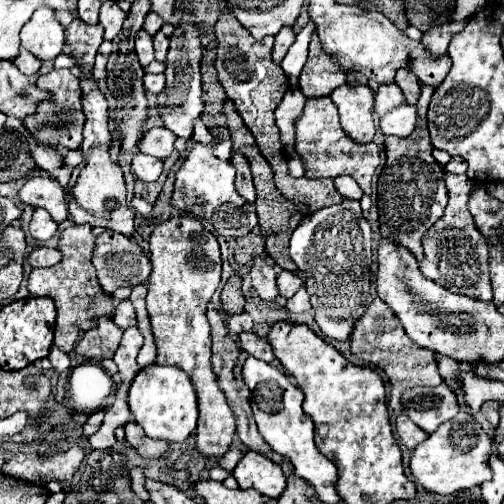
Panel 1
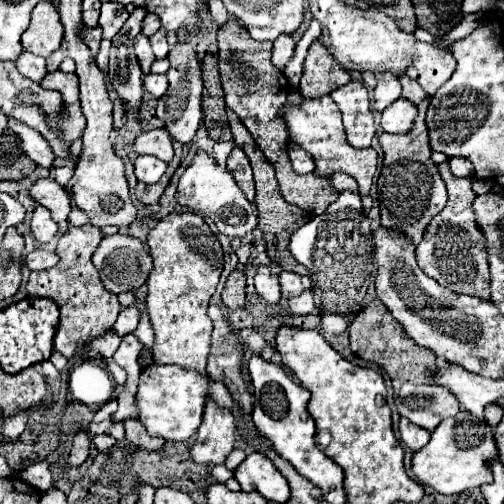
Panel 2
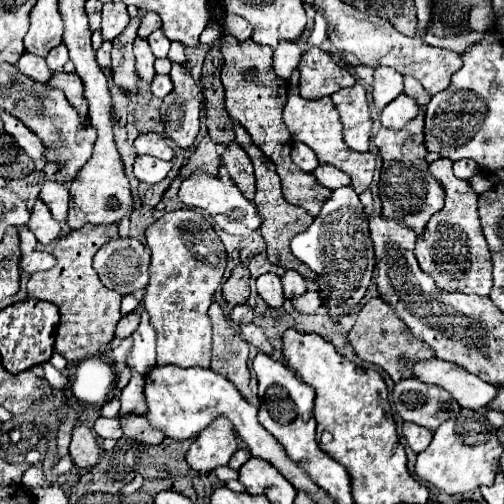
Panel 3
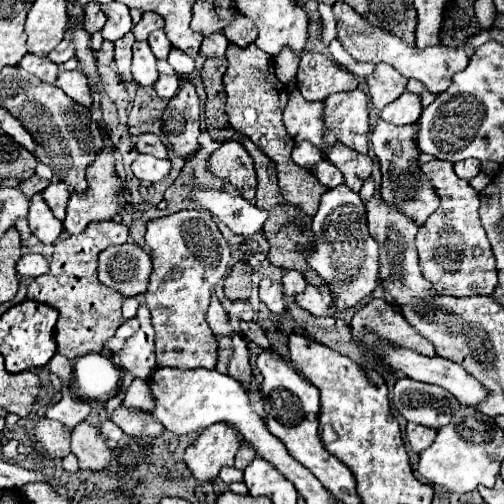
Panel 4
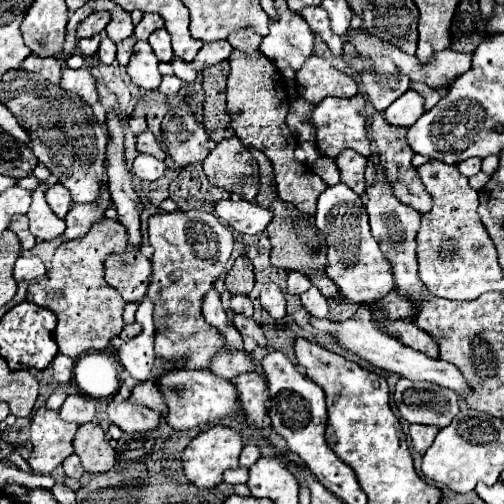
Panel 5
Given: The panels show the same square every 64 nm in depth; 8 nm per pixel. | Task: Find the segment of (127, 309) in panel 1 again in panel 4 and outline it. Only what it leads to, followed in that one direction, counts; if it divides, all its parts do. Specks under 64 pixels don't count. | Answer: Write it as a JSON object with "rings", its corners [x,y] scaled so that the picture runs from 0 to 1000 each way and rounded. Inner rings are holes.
{"rings":[[[270,631],[250,635],[250,639],[242,643],[242,651],[230,659],[230,667],[234,667],[234,671],[242,671],[242,675],[250,675],[250,671],[258,671],[274,651],[278,651],[278,647],[274,647],[274,635],[270,635]]]}

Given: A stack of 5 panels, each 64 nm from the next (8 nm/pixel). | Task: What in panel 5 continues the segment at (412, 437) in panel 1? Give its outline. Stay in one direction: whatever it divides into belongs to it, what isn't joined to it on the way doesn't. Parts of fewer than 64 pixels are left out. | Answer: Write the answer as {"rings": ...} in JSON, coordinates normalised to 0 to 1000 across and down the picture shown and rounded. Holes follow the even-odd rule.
{"rings":[[[817,841],[813,845],[813,869],[821,877],[821,893],[829,897],[841,897],[865,869],[873,849],[865,845],[833,845],[833,841]]]}

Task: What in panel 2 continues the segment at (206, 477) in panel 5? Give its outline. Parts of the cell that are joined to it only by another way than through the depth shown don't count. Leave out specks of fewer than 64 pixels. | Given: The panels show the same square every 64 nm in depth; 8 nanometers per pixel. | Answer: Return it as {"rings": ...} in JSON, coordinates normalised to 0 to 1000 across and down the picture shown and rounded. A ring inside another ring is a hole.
{"rings":[[[413,798],[405,841],[397,841],[389,857],[389,877],[377,889],[381,917],[401,925],[444,921],[448,905],[464,893],[464,857],[464,825],[452,813],[433,810],[425,798]]]}

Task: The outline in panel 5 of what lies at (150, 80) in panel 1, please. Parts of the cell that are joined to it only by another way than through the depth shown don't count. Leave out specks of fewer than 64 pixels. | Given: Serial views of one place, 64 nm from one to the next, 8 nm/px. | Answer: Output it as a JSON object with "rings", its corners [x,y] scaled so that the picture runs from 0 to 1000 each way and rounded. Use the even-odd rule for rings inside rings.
{"rings":[[[325,151],[313,183],[325,190],[345,190],[345,187],[353,187],[357,175],[361,175],[361,163],[349,151]]]}

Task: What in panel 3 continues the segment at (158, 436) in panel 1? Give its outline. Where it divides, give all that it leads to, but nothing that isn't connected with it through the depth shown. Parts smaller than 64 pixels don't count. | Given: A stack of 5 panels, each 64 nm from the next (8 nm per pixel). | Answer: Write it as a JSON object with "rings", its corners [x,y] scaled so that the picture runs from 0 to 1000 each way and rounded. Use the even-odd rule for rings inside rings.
{"rings":[[[306,726],[290,742],[290,766],[286,786],[294,798],[294,821],[290,829],[306,849],[317,849],[329,865],[361,873],[361,869],[385,869],[393,865],[429,825],[448,825],[472,865],[496,885],[500,905],[532,913],[552,937],[587,968],[611,980],[615,992],[627,996],[623,980],[635,972],[631,960],[591,925],[583,921],[556,877],[536,865],[536,857],[524,853],[524,845],[512,837],[512,813],[492,802],[492,794],[472,778],[472,770],[444,746],[409,734],[409,730],[357,730],[357,726]]]}

